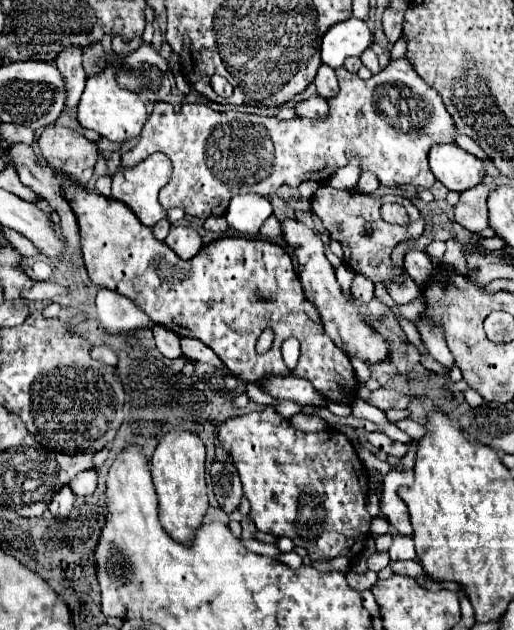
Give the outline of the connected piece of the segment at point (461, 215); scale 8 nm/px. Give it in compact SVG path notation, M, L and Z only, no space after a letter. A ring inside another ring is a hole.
M481 183L475 189L469 189L467 193L461 193L459 203L455 205L457 221L461 221L463 227L477 227L473 231L481 231L489 227L487 223L487 197L495 189L495 183Z

